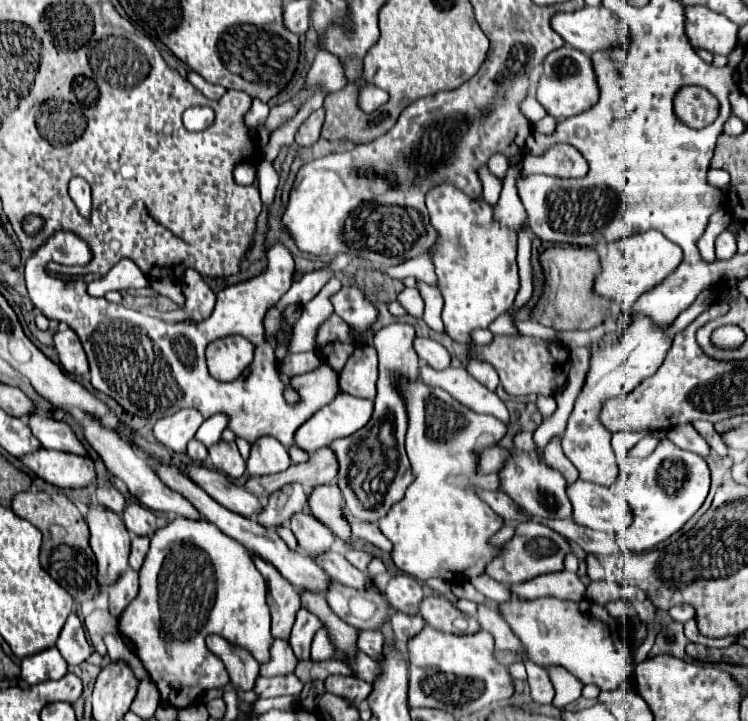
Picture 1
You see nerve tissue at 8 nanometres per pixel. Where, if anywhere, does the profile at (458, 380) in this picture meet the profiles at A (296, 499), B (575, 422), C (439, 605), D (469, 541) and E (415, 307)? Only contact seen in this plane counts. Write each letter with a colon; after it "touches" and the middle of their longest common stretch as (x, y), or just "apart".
A: apart
B: apart
C: apart
D: touches (460, 402)
E: apart

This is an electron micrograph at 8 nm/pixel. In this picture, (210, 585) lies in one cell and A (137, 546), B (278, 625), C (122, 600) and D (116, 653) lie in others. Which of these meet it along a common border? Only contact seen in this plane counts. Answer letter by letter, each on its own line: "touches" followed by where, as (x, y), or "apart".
A: touches (146, 555)
B: touches (265, 597)
C: touches (133, 598)
D: touches (140, 662)

